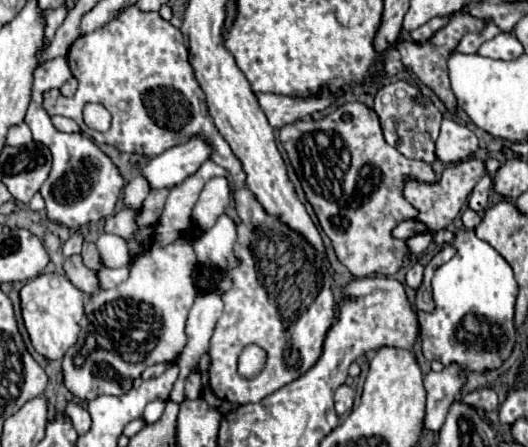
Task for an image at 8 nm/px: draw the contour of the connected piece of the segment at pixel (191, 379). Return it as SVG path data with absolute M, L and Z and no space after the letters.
M193 371L193 373L187 377L185 397L189 397L189 399L201 397L201 379L199 379L199 373L197 373L197 371Z

